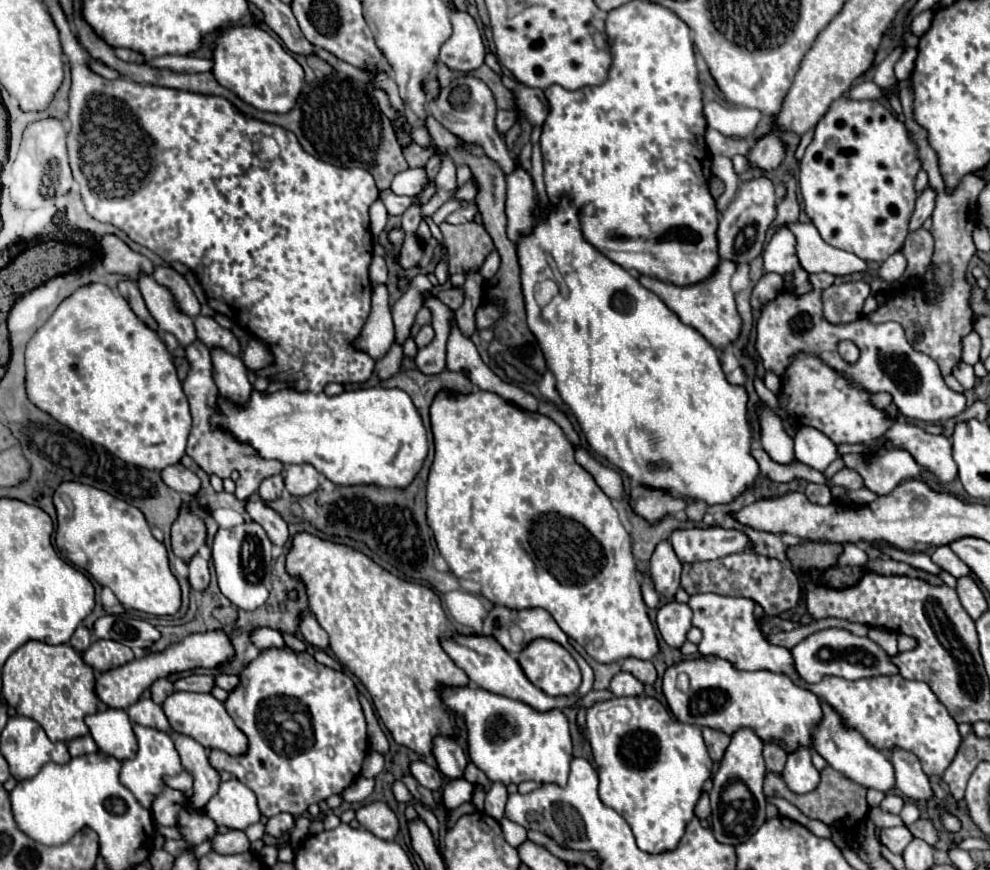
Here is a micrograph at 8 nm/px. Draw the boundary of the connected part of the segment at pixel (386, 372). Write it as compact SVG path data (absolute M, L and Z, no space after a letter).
M395 343L395 345L389 349L389 353L375 363L375 371L373 371L373 381L371 381L371 383L377 383L377 385L379 385L379 383L383 383L385 379L389 379L389 377L393 377L395 373L399 373L399 369L401 369L401 359L403 359L403 347L401 347L399 343Z

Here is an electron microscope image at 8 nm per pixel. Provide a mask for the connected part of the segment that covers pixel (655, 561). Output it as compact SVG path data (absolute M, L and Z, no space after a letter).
M661 541L651 557L651 569L649 577L653 581L655 591L671 601L679 589L679 577L681 577L681 561L677 559L673 547L669 541Z

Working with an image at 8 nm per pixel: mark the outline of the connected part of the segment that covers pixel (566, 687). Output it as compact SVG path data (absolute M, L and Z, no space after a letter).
M537 639L519 653L519 665L527 679L551 697L577 693L581 671L571 653L555 641Z

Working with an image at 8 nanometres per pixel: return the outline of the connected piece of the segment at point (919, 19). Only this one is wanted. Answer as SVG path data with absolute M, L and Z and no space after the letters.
M923 11L923 13L919 13L919 15L913 19L913 35L921 37L921 35L929 29L931 19L933 19L933 11Z

